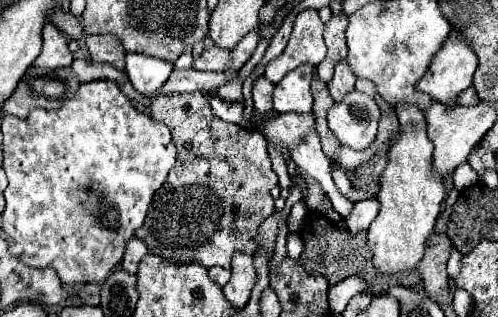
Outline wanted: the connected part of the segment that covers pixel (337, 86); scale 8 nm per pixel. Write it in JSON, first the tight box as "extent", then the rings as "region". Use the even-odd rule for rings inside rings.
{"extent":[328,60,356,102],"region":[[[346,60],[338,62],[336,72],[334,72],[334,78],[332,78],[330,84],[328,84],[332,98],[334,98],[336,102],[340,102],[348,92],[354,90],[354,82],[356,82],[356,76],[354,76],[354,72],[350,70],[348,62],[346,62]]]}

